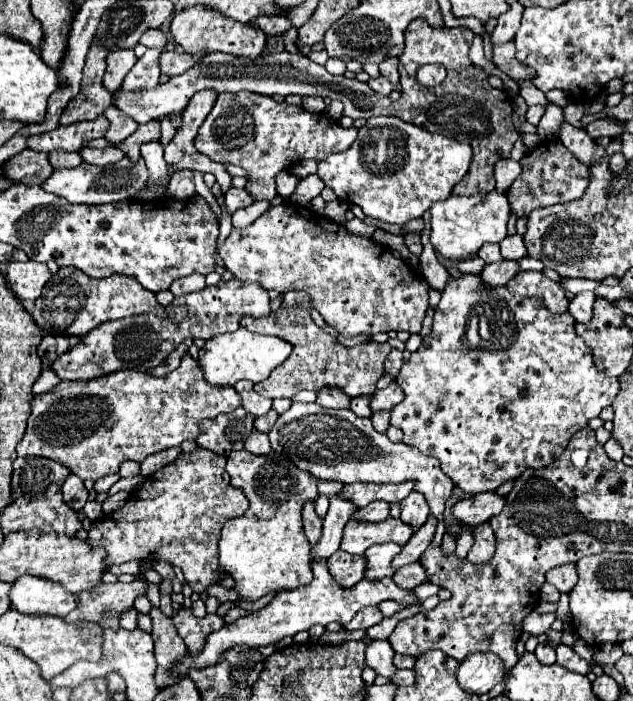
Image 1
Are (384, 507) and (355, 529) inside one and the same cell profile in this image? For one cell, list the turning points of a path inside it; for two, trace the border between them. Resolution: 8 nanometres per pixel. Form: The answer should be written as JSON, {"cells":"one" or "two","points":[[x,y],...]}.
{"cells":"two","points":[[351,519],[365,520],[367,523],[376,523],[381,522],[382,520],[387,520],[390,517]]}

